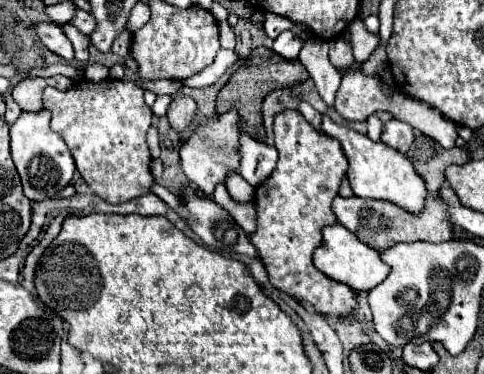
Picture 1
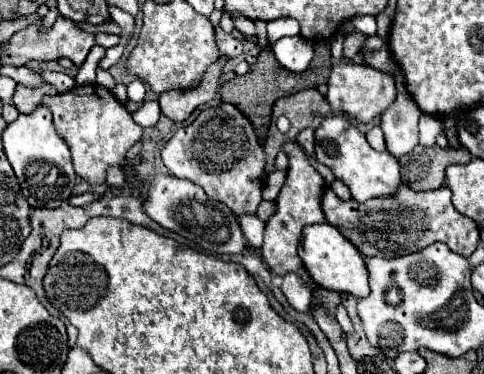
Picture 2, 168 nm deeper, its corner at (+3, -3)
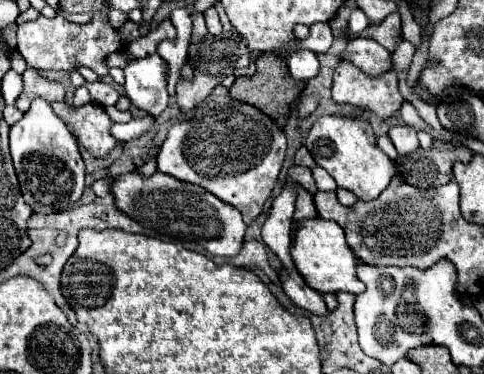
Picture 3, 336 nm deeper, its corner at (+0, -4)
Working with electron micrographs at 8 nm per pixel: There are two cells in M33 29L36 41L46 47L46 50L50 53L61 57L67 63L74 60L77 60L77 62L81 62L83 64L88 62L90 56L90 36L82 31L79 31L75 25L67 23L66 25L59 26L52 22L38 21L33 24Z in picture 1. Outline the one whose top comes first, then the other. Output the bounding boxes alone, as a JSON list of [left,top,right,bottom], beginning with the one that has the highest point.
[[33,21,74,63],[62,23,90,64]]

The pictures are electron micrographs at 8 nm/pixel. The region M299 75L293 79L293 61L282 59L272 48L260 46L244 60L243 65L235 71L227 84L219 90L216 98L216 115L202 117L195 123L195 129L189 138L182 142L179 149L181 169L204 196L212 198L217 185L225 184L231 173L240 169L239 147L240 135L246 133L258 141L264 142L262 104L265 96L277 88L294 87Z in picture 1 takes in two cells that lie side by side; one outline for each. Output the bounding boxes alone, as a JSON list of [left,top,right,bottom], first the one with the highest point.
[[216,46,299,142],[179,108,240,198]]

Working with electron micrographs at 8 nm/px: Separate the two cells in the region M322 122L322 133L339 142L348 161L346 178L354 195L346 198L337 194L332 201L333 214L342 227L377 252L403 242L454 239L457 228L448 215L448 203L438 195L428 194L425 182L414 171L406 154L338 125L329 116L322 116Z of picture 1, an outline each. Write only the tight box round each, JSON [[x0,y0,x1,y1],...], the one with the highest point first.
[[322,116,429,213],[332,194,457,252]]

